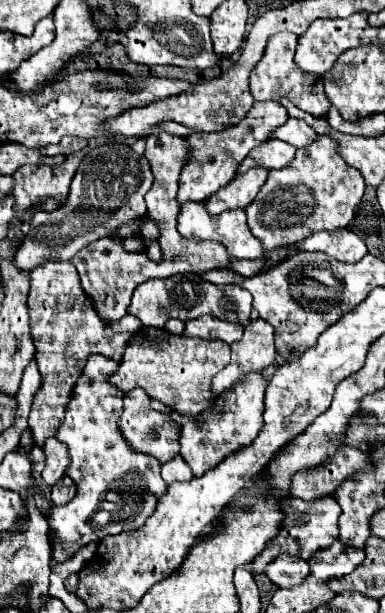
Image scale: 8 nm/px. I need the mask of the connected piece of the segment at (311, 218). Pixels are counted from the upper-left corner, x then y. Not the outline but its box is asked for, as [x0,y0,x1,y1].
[244,135,366,251]

